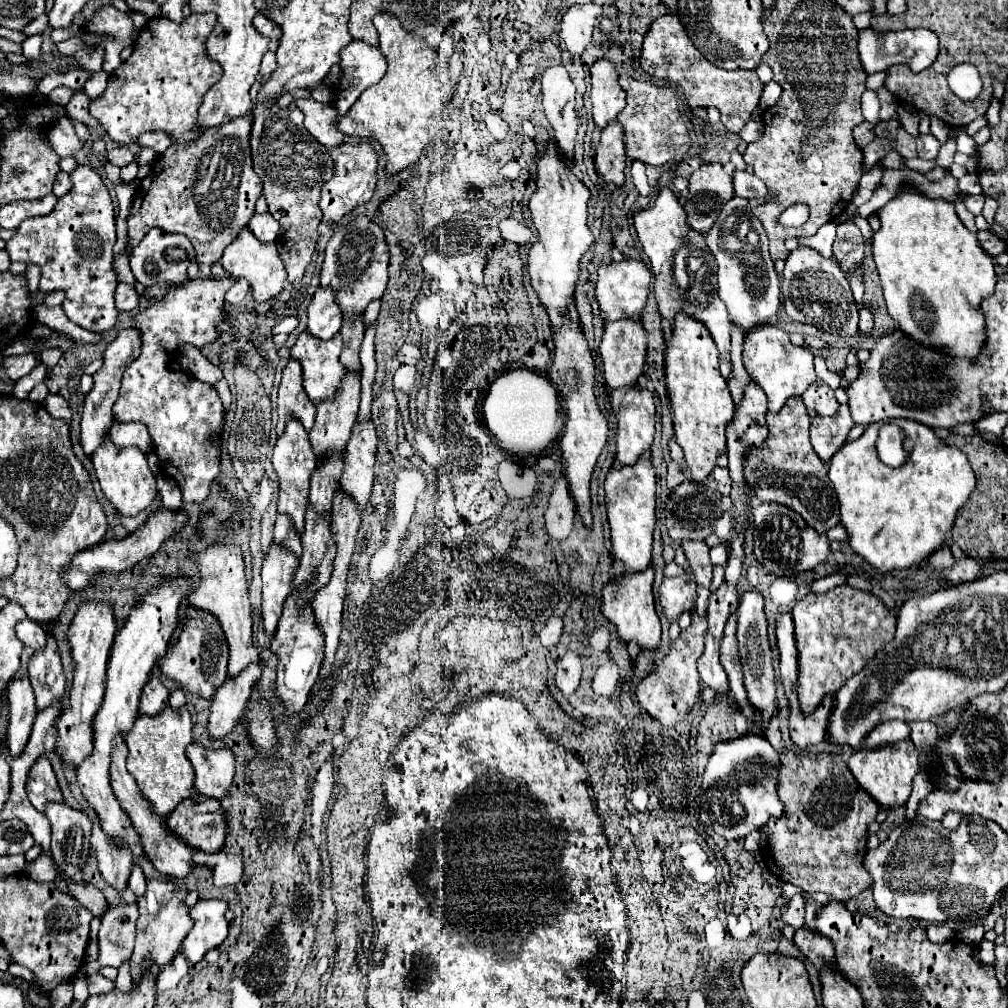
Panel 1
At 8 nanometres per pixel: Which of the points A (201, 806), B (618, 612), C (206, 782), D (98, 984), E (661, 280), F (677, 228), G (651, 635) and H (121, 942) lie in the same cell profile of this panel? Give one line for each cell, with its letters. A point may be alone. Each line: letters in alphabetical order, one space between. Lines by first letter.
A
B G
C
D
E F
H

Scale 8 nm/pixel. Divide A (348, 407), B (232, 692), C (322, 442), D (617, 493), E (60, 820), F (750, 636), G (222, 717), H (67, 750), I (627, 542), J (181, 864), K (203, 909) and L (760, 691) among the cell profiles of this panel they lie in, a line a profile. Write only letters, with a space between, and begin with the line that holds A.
A C
B G
D I
E
F L
H
J
K

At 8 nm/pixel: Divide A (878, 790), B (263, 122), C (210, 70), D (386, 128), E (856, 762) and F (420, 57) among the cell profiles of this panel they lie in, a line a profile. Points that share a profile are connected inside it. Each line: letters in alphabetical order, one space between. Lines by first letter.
A E
B
C
D F

